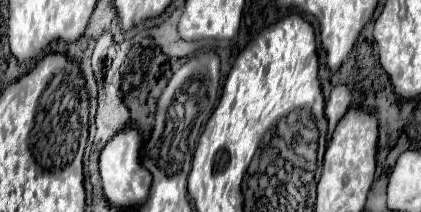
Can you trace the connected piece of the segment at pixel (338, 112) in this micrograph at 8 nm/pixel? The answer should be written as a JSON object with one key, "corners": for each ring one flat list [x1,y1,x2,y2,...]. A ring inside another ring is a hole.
{"corners":[[344,84,334,86,328,102,326,102,326,118,328,118,328,136,332,136,336,124,340,122,340,118,346,114,350,106,350,90]]}

